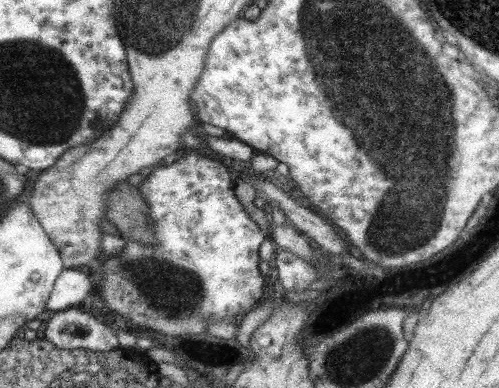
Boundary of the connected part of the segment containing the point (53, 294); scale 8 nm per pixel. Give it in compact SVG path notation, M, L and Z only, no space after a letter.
M64 268L53 283L45 310L58 312L77 308L90 290L91 281L87 274L76 269Z

